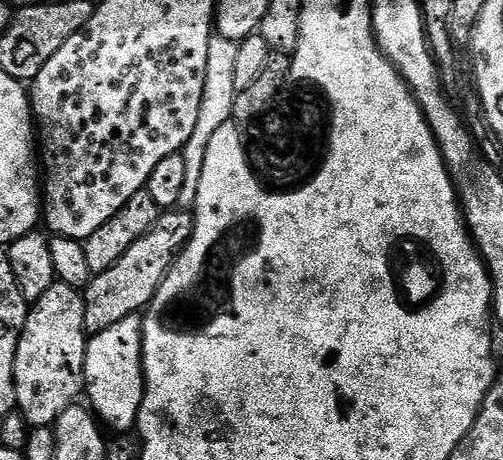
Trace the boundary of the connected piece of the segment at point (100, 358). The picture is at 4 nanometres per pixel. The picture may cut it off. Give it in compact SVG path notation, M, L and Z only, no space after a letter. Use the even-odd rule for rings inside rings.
M140 314L126 316L118 324L88 338L84 361L84 388L87 405L109 431L128 432L138 420L144 399L144 320Z

